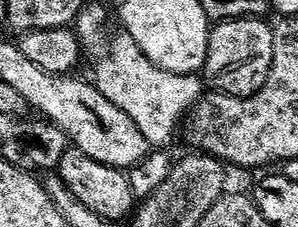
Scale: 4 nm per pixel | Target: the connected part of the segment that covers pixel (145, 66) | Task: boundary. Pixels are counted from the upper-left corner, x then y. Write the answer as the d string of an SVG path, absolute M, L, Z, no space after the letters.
M126 31L111 41L106 57L96 69L94 84L106 99L134 119L149 144L160 149L173 141L182 117L206 91L206 83L199 74L172 73L154 64Z

